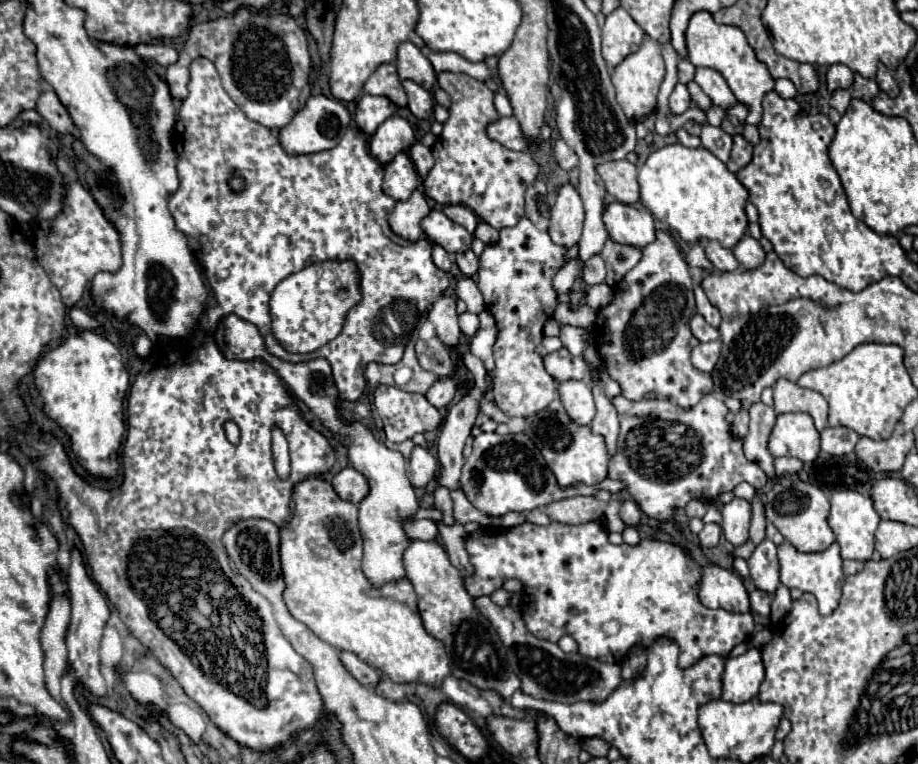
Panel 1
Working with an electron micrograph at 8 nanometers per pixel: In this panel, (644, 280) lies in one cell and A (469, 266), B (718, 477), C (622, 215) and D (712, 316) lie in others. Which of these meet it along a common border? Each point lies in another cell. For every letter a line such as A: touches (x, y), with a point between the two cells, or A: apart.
A: apart
B: touches (666, 399)
C: touches (651, 241)
D: touches (694, 298)

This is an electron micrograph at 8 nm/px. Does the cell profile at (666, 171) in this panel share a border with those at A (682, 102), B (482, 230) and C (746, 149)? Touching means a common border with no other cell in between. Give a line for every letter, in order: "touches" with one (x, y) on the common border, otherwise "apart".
A: apart
B: apart
C: touches (729, 169)

